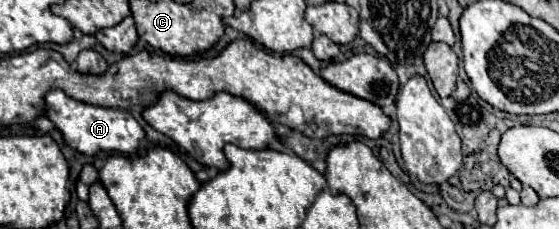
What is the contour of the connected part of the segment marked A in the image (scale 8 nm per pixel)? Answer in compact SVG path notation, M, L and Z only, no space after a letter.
M51 90L45 96L45 116L57 126L57 130L63 134L63 140L73 150L93 156L97 152L123 152L131 154L137 150L139 142L143 140L145 132L139 126L139 122L127 112L119 108L103 108L85 104L79 100L69 98L63 94L63 90Z

